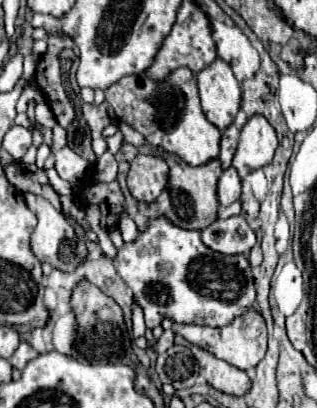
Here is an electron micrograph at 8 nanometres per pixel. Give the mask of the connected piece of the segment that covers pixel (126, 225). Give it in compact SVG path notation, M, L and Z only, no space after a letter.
M121 214L121 222L119 222L119 226L121 226L121 234L123 234L123 240L125 242L131 242L131 240L135 240L135 236L137 236L137 226L135 226L135 222L127 216L127 214Z

